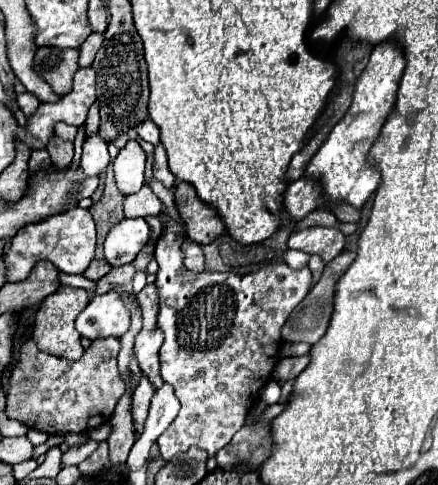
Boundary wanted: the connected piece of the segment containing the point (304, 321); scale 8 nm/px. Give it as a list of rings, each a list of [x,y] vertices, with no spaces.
[[[340,253],[324,267],[320,281],[310,289],[306,299],[302,299],[302,303],[284,323],[282,341],[304,341],[310,345],[316,343],[320,335],[324,335],[324,327],[328,325],[328,315],[332,311],[330,301],[334,281],[344,273],[344,267],[348,267],[352,259],[354,253]]]

